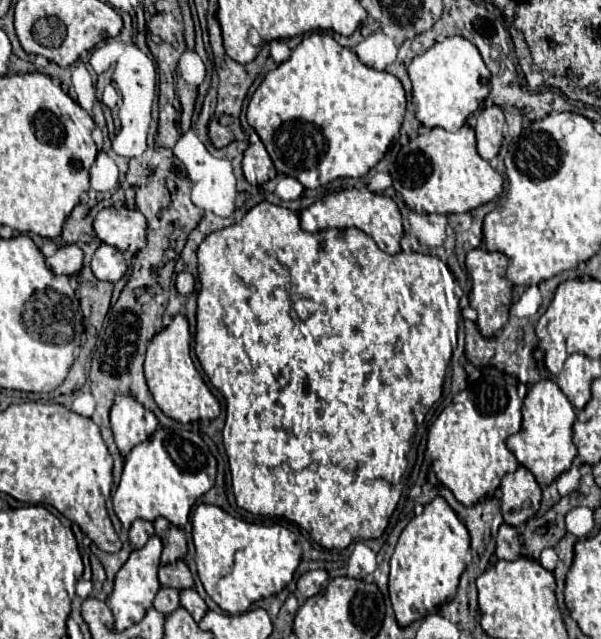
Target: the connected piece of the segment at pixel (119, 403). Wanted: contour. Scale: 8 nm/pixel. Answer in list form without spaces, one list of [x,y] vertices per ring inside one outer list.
[[[117,394],[111,406],[109,426],[119,452],[127,456],[135,444],[145,442],[155,432],[157,418],[133,394]]]

